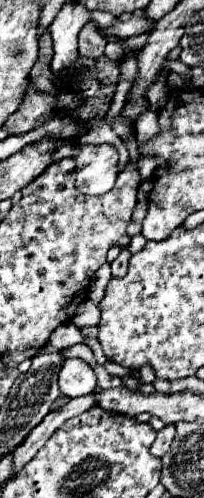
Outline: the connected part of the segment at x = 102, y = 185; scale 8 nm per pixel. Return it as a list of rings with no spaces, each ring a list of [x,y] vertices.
[[[65,143],[55,153],[53,159],[73,155],[77,161],[77,189],[85,195],[103,195],[113,189],[119,155],[113,145],[77,145]]]

